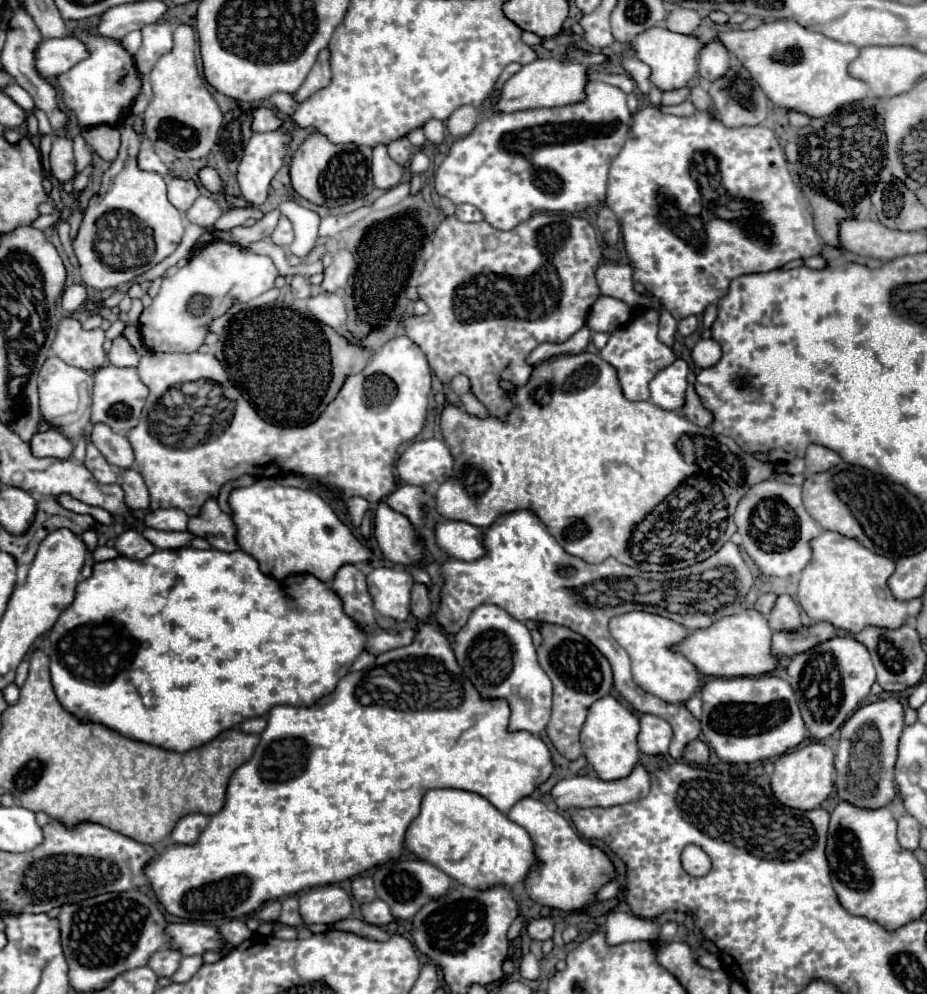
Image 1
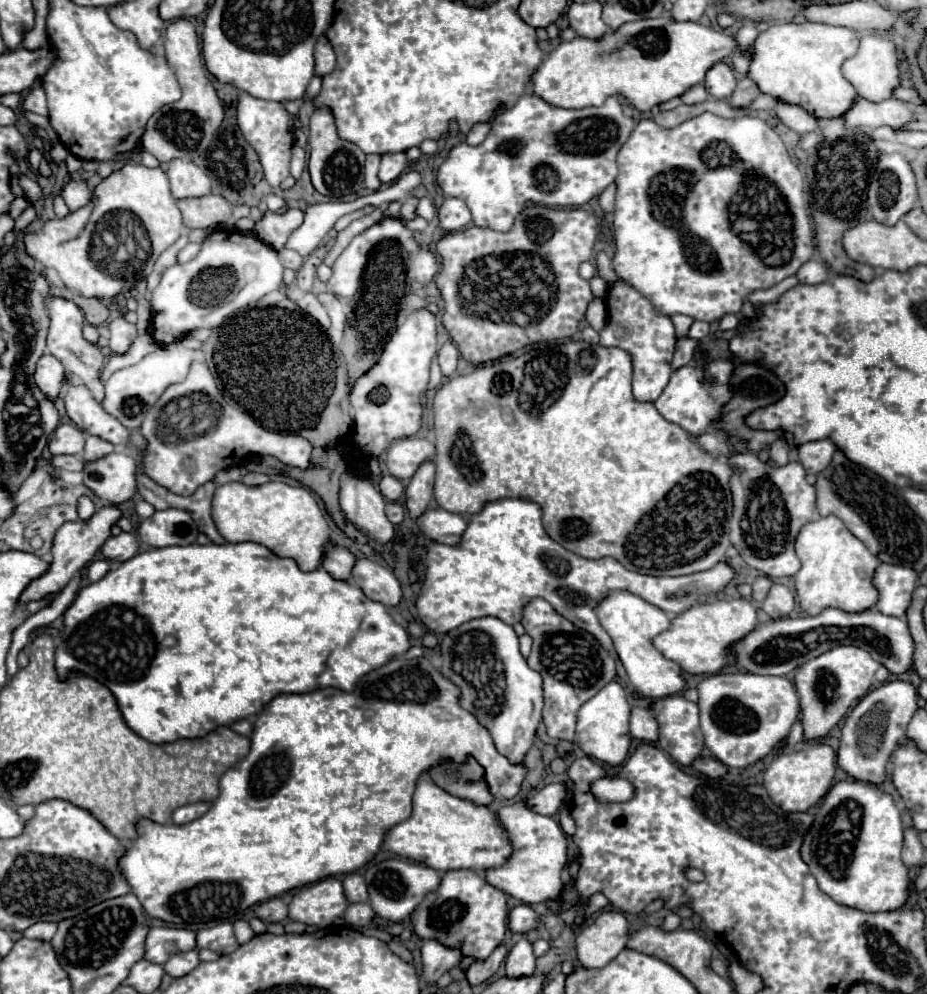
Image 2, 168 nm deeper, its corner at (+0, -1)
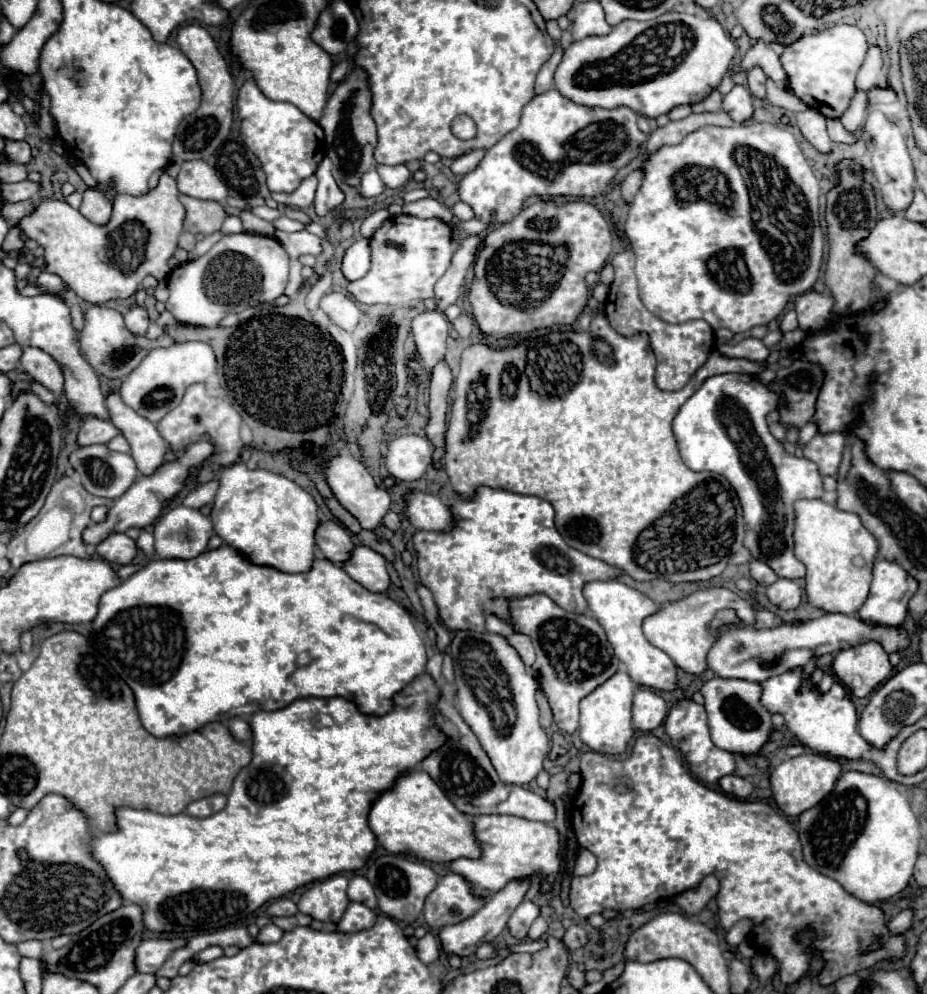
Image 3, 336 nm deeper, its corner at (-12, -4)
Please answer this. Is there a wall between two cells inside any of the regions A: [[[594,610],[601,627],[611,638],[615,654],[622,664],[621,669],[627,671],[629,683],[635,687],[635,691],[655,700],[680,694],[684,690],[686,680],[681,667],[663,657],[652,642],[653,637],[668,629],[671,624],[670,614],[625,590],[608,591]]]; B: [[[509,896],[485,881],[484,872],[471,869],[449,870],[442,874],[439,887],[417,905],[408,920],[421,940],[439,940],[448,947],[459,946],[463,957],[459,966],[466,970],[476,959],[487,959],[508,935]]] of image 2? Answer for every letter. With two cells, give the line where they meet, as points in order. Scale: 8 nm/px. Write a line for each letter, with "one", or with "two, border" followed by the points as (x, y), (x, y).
A: one
B: one

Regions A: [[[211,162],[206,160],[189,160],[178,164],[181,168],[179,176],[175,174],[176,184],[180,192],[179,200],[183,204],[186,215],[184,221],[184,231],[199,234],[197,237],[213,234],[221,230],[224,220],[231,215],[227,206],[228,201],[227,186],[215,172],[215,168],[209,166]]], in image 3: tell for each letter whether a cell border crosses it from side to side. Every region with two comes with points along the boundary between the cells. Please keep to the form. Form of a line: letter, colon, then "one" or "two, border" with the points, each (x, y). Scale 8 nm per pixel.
A: two, border (180, 194), (183, 193), (190, 197), (218, 201), (224, 204)

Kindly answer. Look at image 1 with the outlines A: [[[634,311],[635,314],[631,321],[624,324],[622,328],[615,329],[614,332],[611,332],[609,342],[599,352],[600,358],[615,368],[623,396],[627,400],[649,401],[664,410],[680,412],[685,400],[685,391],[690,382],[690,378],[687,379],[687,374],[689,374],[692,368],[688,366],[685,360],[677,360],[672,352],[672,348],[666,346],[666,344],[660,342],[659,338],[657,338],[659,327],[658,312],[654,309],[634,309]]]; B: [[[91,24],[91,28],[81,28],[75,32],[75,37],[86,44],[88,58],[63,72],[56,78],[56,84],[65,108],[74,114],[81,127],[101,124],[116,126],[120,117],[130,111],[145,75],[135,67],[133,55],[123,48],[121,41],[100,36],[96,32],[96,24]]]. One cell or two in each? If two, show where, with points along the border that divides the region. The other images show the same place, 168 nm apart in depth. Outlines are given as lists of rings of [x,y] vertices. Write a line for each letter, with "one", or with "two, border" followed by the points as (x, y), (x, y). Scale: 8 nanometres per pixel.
A: two, border (675, 358), (649, 381), (649, 400)
B: one

